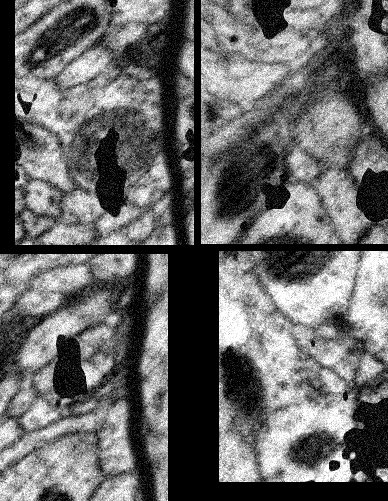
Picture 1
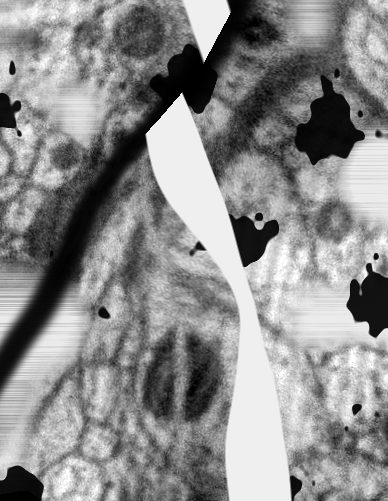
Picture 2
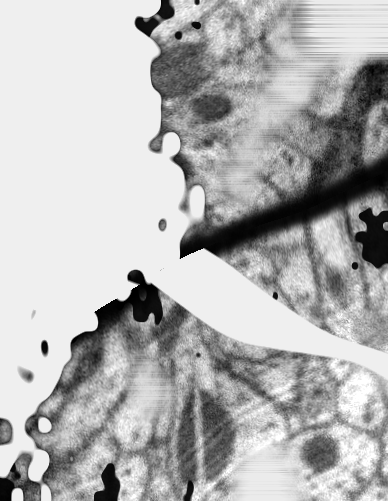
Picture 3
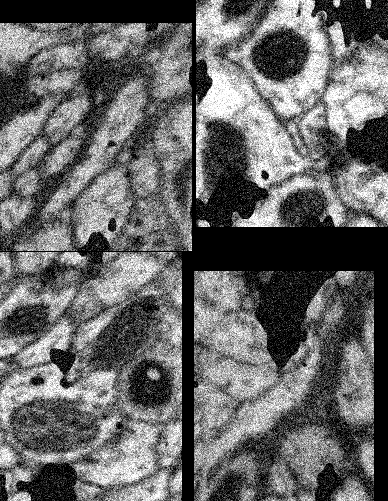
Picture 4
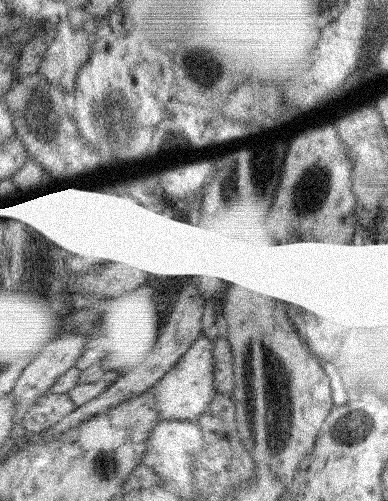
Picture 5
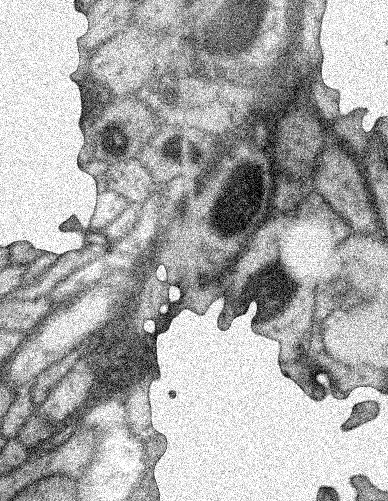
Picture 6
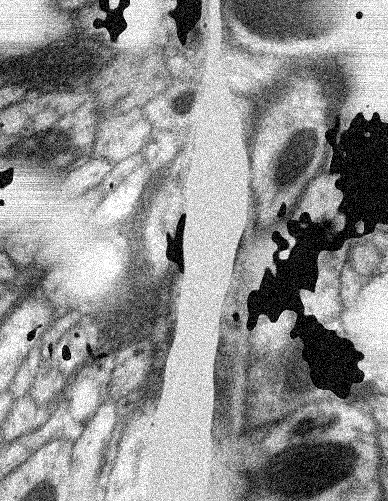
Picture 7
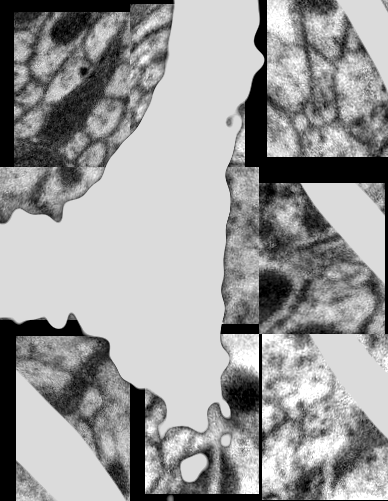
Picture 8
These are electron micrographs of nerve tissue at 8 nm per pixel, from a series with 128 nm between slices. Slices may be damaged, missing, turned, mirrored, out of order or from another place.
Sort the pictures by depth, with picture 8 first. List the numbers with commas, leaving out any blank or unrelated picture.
8, 2, 3, 5, 4, 1, 6, 7

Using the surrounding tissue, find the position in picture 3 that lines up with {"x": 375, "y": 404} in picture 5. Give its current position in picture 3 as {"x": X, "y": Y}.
{"x": 342, "y": 430}

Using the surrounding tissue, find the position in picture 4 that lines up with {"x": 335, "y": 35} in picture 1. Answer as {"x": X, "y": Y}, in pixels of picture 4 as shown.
{"x": 320, "y": 355}

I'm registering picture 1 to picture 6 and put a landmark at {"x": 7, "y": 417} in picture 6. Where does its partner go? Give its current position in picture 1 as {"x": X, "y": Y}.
{"x": 35, "y": 373}

